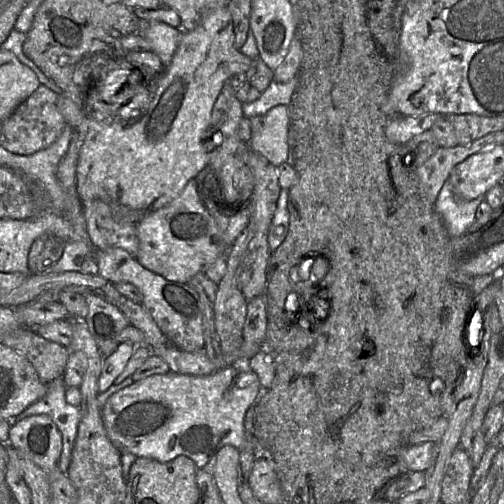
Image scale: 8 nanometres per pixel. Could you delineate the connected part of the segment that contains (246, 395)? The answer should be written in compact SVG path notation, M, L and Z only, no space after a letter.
M239 358L209 375L187 375L169 371L148 376L110 396L101 409L101 415L109 439L121 452L162 463L183 455L192 459L197 469L210 467L211 470L218 450L225 445L240 450L244 445L246 413L263 390L257 374L250 367L250 359Z

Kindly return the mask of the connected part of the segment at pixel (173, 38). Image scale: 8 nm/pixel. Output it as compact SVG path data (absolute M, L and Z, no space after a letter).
M140 20L140 32L162 61L164 70L169 66L178 47L182 30L157 20Z

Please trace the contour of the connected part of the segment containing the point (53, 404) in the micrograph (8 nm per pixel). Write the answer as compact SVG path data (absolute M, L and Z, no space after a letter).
M62 377L53 379L47 383L46 394L15 417L15 420L20 420L32 415L46 414L52 418L63 438L59 468L65 474L72 459L78 426L82 419L81 408L66 401L66 389Z

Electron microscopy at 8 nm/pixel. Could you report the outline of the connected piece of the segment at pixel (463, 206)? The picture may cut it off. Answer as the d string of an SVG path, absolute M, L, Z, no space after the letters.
M448 179L446 180L434 207L451 238L465 233L476 221L476 210L485 198L484 195L474 200L460 199L453 193Z

